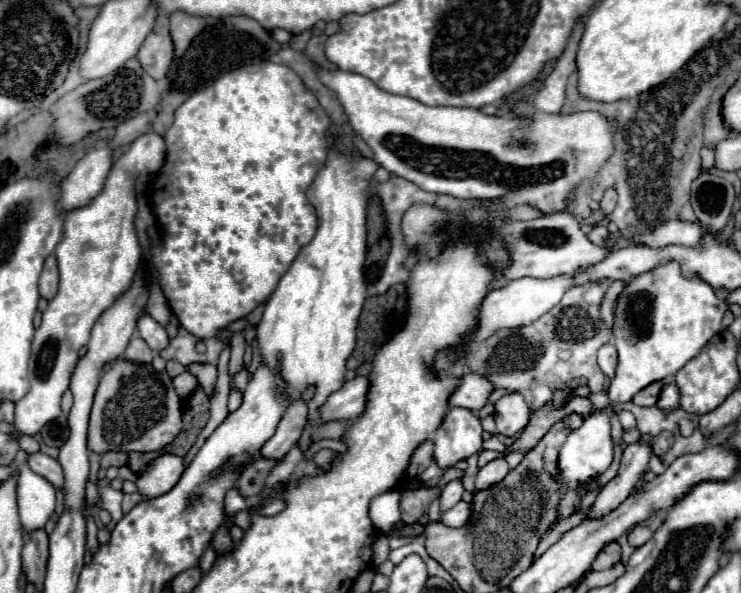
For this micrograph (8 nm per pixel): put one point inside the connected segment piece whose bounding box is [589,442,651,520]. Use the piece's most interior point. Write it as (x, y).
(635, 458)

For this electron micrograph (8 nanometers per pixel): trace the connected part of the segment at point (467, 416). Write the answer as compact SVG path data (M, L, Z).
M451 408L449 414L447 414L447 418L443 420L443 424L437 428L433 442L435 442L435 462L441 468L455 466L459 460L465 460L471 454L475 454L475 452L481 450L481 444L483 444L483 428L481 428L481 422L467 408Z

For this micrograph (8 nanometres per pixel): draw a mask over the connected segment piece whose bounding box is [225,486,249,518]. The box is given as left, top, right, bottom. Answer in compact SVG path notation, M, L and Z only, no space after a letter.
M235 486L235 488L231 488L231 490L225 494L225 512L233 518L233 514L239 512L239 510L249 510L249 504L247 504L247 500L239 494L239 490L237 490L237 486Z

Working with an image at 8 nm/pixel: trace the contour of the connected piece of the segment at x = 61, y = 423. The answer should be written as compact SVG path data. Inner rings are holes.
M59 416L55 420L51 420L49 424L45 424L41 428L41 438L47 446L57 446L61 448L69 436L69 426L67 426L67 418L65 416Z

